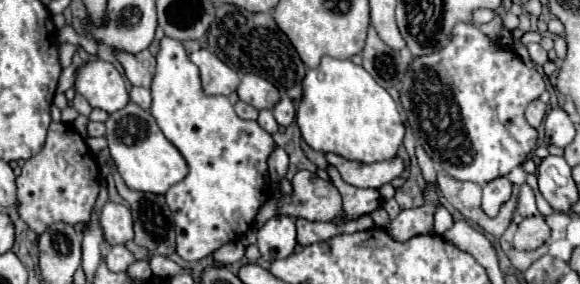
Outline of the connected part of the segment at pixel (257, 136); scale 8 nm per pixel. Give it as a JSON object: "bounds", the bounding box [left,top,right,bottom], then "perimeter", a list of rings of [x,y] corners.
{"bounds":[150,38,276,262],"perimeter":[[[162,38],[156,62],[150,112],[188,164],[186,178],[164,198],[176,222],[176,252],[186,262],[196,262],[248,232],[258,208],[270,198],[268,158],[276,142],[258,122],[238,118],[226,96],[202,94],[198,68],[188,60],[182,42]]]}

